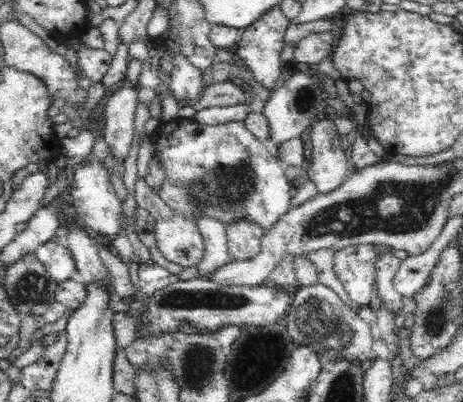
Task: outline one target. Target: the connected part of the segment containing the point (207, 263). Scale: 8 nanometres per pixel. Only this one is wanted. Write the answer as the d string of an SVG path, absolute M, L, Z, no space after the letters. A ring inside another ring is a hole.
M195 216L195 222L204 240L205 252L196 266L201 279L209 278L215 270L229 264L232 256L228 253L226 223L208 216Z

